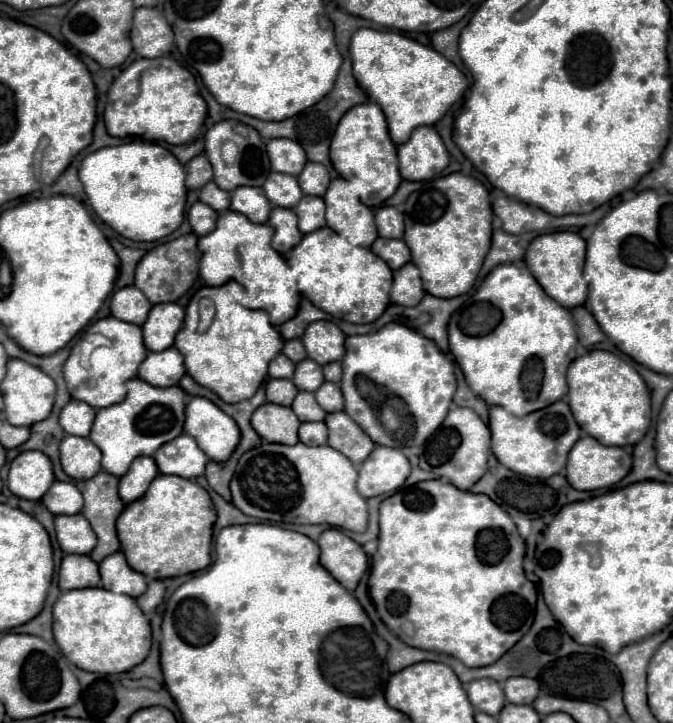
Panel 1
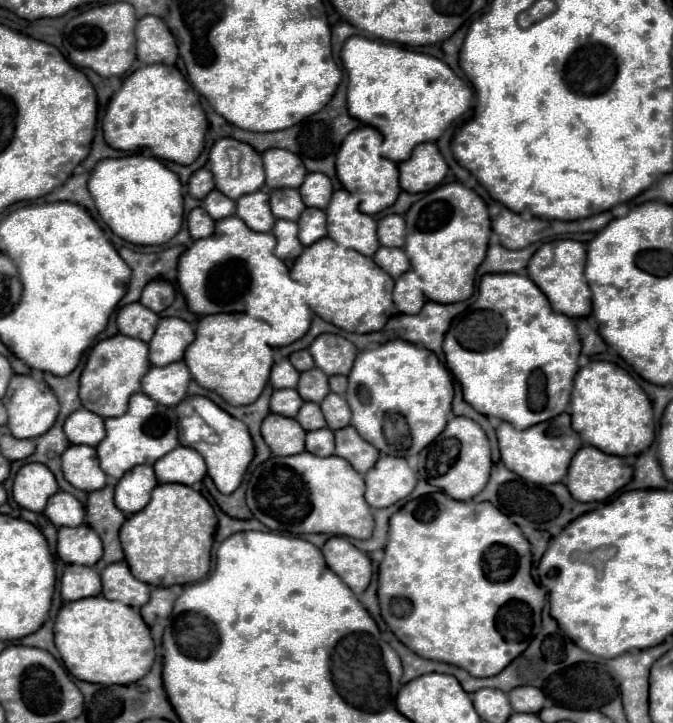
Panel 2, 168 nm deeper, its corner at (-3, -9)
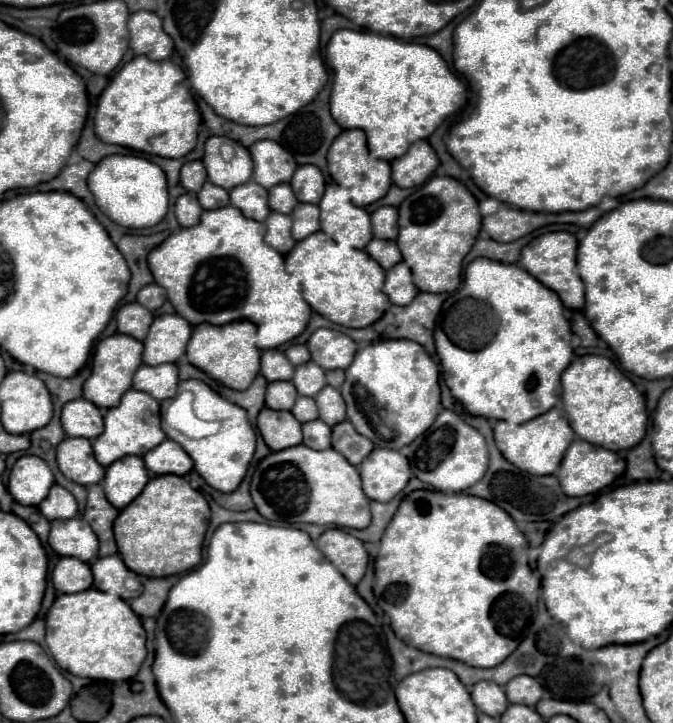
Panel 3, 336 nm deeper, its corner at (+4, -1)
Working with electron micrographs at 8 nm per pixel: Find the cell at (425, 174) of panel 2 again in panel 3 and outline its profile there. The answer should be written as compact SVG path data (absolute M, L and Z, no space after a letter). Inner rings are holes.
M417 140L407 150L405 156L395 158L391 162L392 183L399 188L415 188L425 183L425 180L439 166L439 158L427 140Z

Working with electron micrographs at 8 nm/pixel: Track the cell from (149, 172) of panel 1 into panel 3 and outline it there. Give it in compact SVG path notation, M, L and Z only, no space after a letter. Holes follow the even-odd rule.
M113 154L103 158L87 178L97 208L113 222L125 228L151 228L159 224L169 210L169 192L165 172L147 158L133 154Z

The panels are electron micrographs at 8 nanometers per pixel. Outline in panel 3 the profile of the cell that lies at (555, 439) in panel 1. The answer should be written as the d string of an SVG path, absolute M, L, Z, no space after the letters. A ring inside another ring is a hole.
M551 408L549 412L525 422L525 424L509 424L505 420L499 420L495 424L495 444L501 450L503 458L509 460L513 466L517 466L523 472L529 472L533 476L541 474L553 474L557 466L561 464L561 458L567 450L567 446L573 442L575 434L565 418L565 412L559 408Z

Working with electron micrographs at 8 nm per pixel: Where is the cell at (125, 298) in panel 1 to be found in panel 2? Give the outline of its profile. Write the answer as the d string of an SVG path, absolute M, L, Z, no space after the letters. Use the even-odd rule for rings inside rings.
M134 302L134 304L126 304L120 308L116 324L118 324L120 334L138 338L142 342L150 342L156 326L158 326L158 314L154 314L140 302Z

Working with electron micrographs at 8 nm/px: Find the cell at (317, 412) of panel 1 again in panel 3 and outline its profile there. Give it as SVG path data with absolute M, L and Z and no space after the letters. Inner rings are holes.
M299 396L295 406L291 408L291 414L303 424L303 422L309 422L309 420L317 420L317 404L313 398L305 398L305 396Z

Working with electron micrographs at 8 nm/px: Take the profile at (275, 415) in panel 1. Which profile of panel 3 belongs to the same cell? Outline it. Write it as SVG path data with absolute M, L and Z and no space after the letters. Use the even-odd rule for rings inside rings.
M263 408L257 418L257 428L265 440L265 444L277 452L289 446L301 444L301 424L293 418L291 412L277 412L271 408Z

